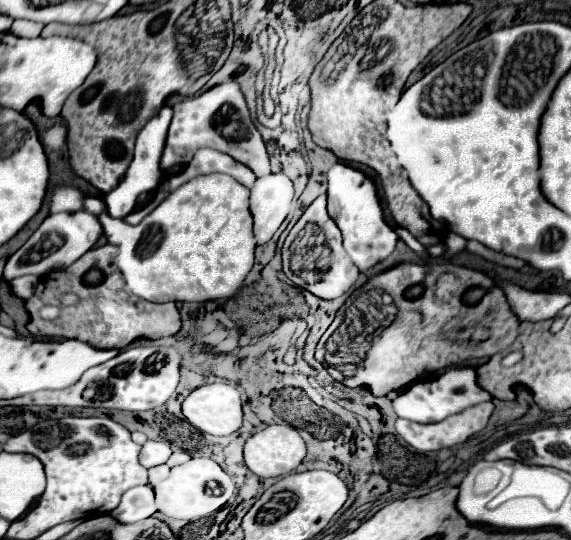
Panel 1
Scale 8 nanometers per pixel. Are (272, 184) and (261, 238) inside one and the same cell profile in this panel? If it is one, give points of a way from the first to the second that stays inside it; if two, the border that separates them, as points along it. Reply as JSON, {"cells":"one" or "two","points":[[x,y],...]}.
{"cells":"one","points":[[267,211]]}

